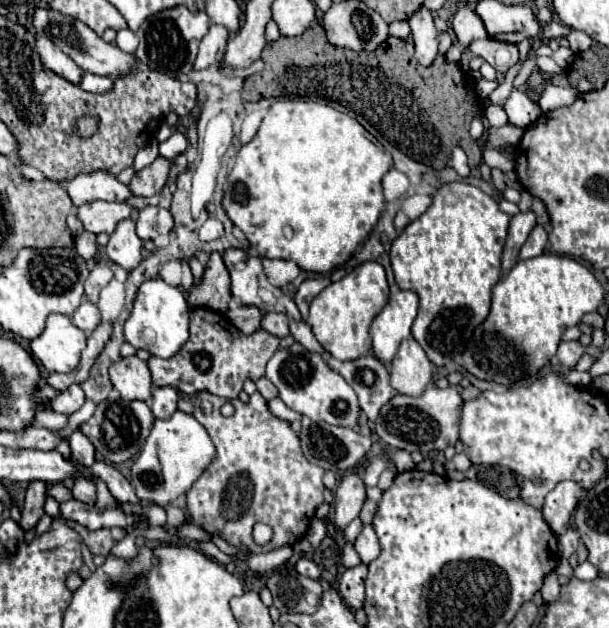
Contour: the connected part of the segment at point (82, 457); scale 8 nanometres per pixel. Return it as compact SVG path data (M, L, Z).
M75 430L69 436L69 444L71 444L71 452L73 452L73 460L85 468L91 468L95 462L95 448L89 442L87 436L83 436L79 430Z

